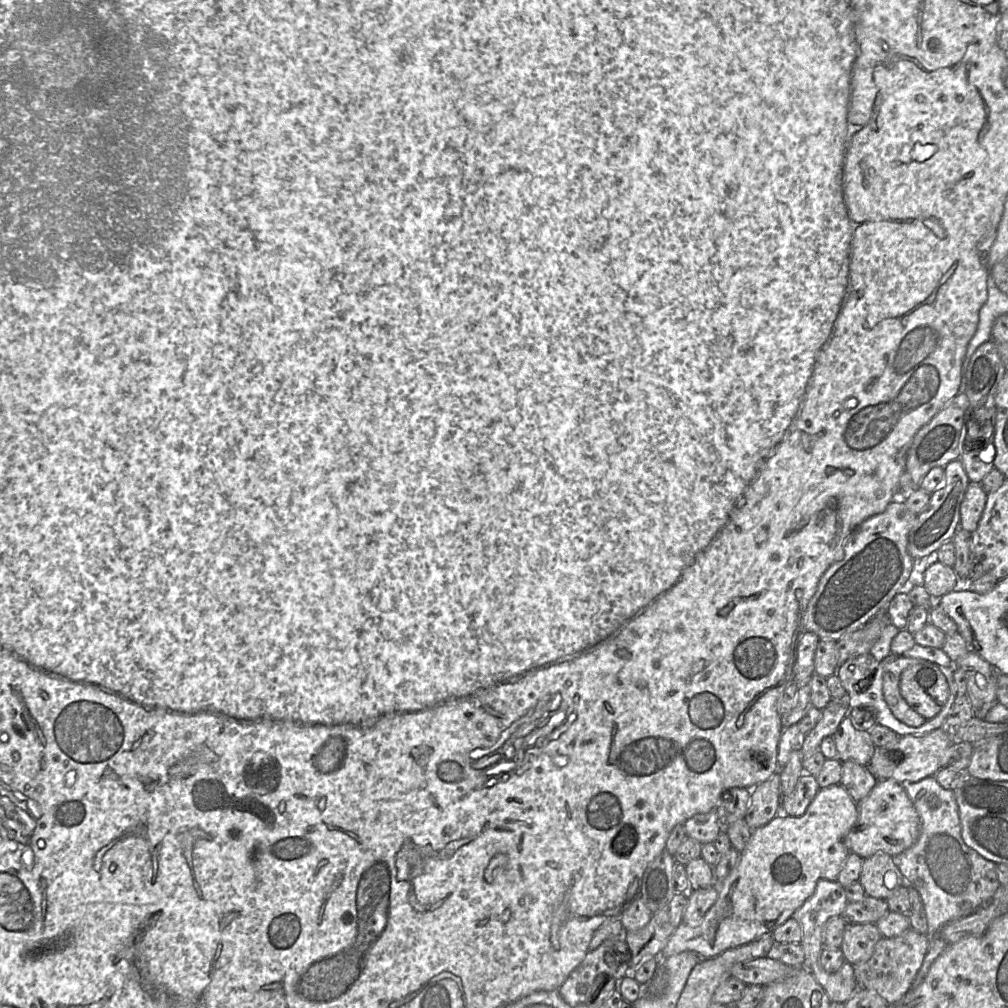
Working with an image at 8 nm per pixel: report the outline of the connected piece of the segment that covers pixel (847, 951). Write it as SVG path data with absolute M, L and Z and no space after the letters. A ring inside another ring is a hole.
M848 922L841 945L845 960L854 965L869 959L882 937L875 923Z

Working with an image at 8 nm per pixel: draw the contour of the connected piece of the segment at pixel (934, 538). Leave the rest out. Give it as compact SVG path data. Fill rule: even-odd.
M960 459L951 461L944 467L944 482L931 493L926 509L916 515L908 534L907 551L915 561L936 554L944 542L951 541L960 525L960 505L969 483Z

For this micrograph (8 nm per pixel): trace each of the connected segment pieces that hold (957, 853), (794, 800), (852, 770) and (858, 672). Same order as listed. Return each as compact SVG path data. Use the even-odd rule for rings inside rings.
M928 776L920 781L902 785L919 815L920 833L910 848L894 855L893 859L905 877L906 884L914 887L920 893L928 923L928 932L925 935L928 937L929 946L921 968L911 985L911 988L915 989L924 981L931 965L948 946L939 935L940 929L948 922L969 916L990 902L1000 887L1000 883L997 876L997 864L985 859L964 842L961 835L958 805L953 790L943 788L935 776Z
M803 773L793 791L782 796L781 811L789 816L802 816L819 789L816 777L809 773Z
M853 761L842 762L840 784L856 803L869 794L877 781L878 779L869 771L867 766Z
M870 652L851 657L840 664L836 674L846 690L847 695L856 694L859 688L866 688L877 670L878 664L879 661Z

